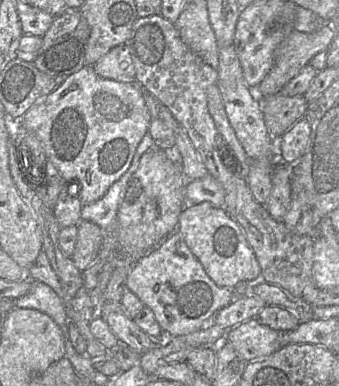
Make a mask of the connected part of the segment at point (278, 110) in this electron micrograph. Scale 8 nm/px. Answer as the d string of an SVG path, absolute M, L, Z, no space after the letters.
M279 92L260 97L265 126L272 138L280 138L306 115L308 102L304 95L286 96Z

